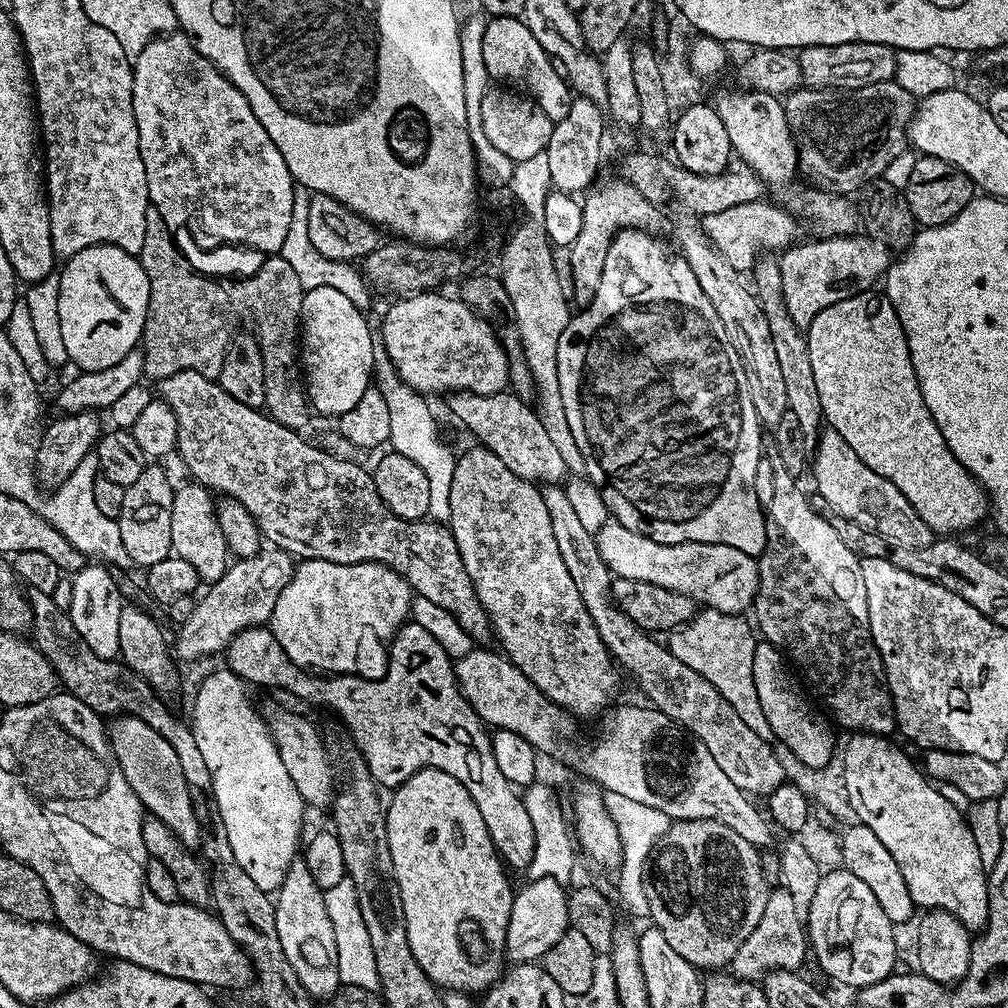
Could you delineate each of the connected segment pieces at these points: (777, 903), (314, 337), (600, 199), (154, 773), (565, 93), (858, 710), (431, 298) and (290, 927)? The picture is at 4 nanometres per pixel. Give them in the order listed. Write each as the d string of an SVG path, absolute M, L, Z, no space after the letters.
M780 886L769 891L766 910L762 910L762 918L758 926L754 926L750 938L742 942L738 954L734 954L730 965L730 972L742 980L759 981L767 972L776 972L780 968L789 970L799 969L804 955L809 955L810 941L806 935L802 916L794 906L794 898L788 893L788 889Z
M326 285L305 291L301 315L301 365L311 407L338 418L353 410L373 379L371 325L352 300Z
M617 178L613 184L608 184L605 188L598 188L599 187L589 191L587 195L583 197L582 230L579 231L578 238L574 239L572 246L569 247L566 252L566 254L568 254L568 264L572 267L572 288L570 284L570 296L575 303L577 300L577 305L580 306L587 306L594 298L594 294L598 290L598 282L602 278L602 266L606 258L606 250L608 249L610 241L614 239L620 231L626 228L639 228L642 232L660 234L660 231L664 228L664 212L660 209L663 207L657 206L653 201L646 199L642 194L638 194L638 190L630 181Z
M120 714L113 720L116 721L107 729L108 738L112 742L116 761L122 766L132 789L151 815L162 818L162 822L178 834L187 848L195 849L202 840L202 825L196 814L196 805L192 803L192 789L184 776L176 747L140 716Z
M515 16L491 17L486 26L486 35L482 38L482 59L486 61L489 77L497 85L507 86L534 100L553 122L566 118L570 110L574 93L561 69L552 57L538 46L538 38L530 34L523 19Z
M772 450L767 453L766 458L774 466L774 499L770 502L768 509L766 509L764 517L766 546L764 547L764 553L758 557L760 581L758 582L758 592L756 593L756 603L754 605L754 613L756 612L756 620L754 619L755 627L765 641L780 649L796 668L798 666L804 671L805 678L816 687L817 694L824 699L825 706L832 711L833 717L831 716L831 719L833 721L836 719L842 727L852 728L848 730L851 730L853 733L873 732L876 736L891 737L898 728L896 711L892 705L892 695L888 689L888 680L884 677L884 663L874 646L874 638L870 630L870 614L868 613L868 603L866 602L866 582L862 578L860 557L854 554L854 550L850 550L850 546L846 546L846 542L842 542L842 538L838 538L838 530L834 530L834 526L830 526L830 522L826 522L826 518L822 518L822 514L818 514L814 510L811 499L807 495L804 497L803 490L796 485L799 484L797 477L792 476L790 470L786 470L786 466L782 466L780 455Z
M429 290L397 299L400 301L389 306L388 313L384 316L384 324L379 325L378 329L385 338L390 362L396 367L402 382L421 394L473 392L485 396L505 391L509 387L508 356L493 325L455 295L439 296L440 294L439 291Z
M297 858L288 867L286 878L274 893L274 903L278 922L278 938L282 942L282 950L286 950L286 958L289 959L290 966L294 966L294 974L298 974L302 986L306 986L313 1001L327 1000L342 987L338 974L338 946L334 943L334 926L330 926L330 914L326 914L324 889L318 886L318 882L314 880L314 874L310 874L310 866L306 866L304 859Z

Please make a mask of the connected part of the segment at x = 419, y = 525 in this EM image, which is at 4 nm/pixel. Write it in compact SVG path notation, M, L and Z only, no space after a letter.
M182 370L178 374L170 374L170 378L159 381L158 390L159 399L170 406L170 410L174 410L176 421L178 422L178 438L176 446L178 456L184 459L184 464L188 467L188 472L193 481L197 484L204 485L205 488L213 493L219 494L221 497L229 500L236 500L243 506L250 515L256 519L256 526L259 528L263 539L267 541L273 548L281 548L284 552L288 552L297 561L301 560L325 560L326 562L342 562L343 564L365 564L365 562L374 562L375 564L385 564L394 569L398 574L402 574L408 579L413 593L419 599L429 600L438 606L442 606L444 610L452 613L457 622L466 630L466 634L472 637L473 641L480 642L487 636L490 636L490 625L488 615L484 607L480 605L478 594L474 590L474 586L470 582L470 574L466 574L466 566L462 562L462 554L458 550L458 542L452 537L452 529L443 523L437 522L431 518L422 520L403 520L393 514L386 506L386 502L382 500L376 489L376 483L369 469L363 468L363 463L355 460L340 460L339 457L332 455L324 450L324 448L315 444L307 444L303 440L301 433L295 428L287 428L282 426L278 421L273 420L267 411L251 408L250 406L242 406L242 402L238 402L238 398L230 398L230 394L226 394L226 390L222 390L222 386L216 381L206 378L202 374L198 374L194 370Z

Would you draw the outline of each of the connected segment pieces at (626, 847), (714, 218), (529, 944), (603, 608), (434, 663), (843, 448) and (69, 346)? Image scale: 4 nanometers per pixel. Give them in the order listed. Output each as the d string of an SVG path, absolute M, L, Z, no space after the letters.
M604 792L606 810L610 810L610 818L614 818L614 826L618 826L618 834L622 838L622 858L618 875L620 875L620 900L619 903L628 907L632 916L650 917L650 902L646 902L646 890L644 889L644 867L648 865L648 859L652 853L652 847L666 834L668 827L673 824L673 819L668 817L653 806L644 806L641 802L624 798L620 794Z
M761 198L754 202L746 202L742 206L730 206L730 210L721 210L718 214L703 217L704 232L710 238L710 242L718 250L718 254L722 254L722 258L726 258L726 262L730 262L730 266L734 266L734 270L741 274L751 273L757 256L765 250L776 254L797 243L797 221L775 203L767 204L766 200Z
M553 876L527 881L527 885L513 895L511 904L510 922L507 923L507 934L505 955L513 963L533 963L543 959L543 956L549 952L550 946L554 946L562 934L571 925L571 903L567 889L561 881L556 880Z
M548 486L543 489L546 510L550 510L550 526L554 526L554 539L558 541L558 551L562 554L562 562L566 562L566 571L570 573L570 579L574 582L574 586L578 586L578 594L582 594L582 602L590 614L602 642L611 652L613 661L619 665L621 663L630 675L636 676L641 690L644 691L646 698L644 700L651 707L668 715L685 731L691 732L701 740L703 746L710 750L710 754L721 766L723 773L734 782L735 786L753 797L767 797L768 793L773 792L779 784L785 783L786 780L784 768L780 765L775 750L771 748L773 745L767 740L758 738L758 734L754 734L754 730L750 730L750 726L746 726L746 722L742 722L742 718L738 718L734 706L730 706L730 702L726 702L726 698L722 698L722 694L718 694L718 690L714 690L714 686L710 686L710 682L706 682L706 678L702 678L702 674L690 670L690 666L686 666L686 662L678 662L678 658L674 658L674 654L669 652L661 641L660 644L656 641L659 639L655 635L643 632L633 620L626 618L626 614L613 602L612 581L614 577L612 571L606 566L606 562L602 562L602 554L596 545L593 529L590 530L584 525L579 510L572 505L571 498L562 489L563 487L560 486Z
M414 622L401 624L388 649L388 673L381 680L309 674L282 650L268 626L239 632L228 643L227 656L227 667L249 685L285 688L308 704L315 700L329 704L344 719L343 727L364 755L377 785L394 790L423 768L437 768L458 778L470 790L470 798L478 802L501 860L509 869L528 869L536 850L536 835L524 797L498 770L489 729L460 691L453 657L430 630L422 630Z
M825 427L819 433L814 444L814 461L810 470L816 474L815 491L845 518L850 518L850 522L858 522L858 526L874 530L898 546L921 548L932 543L932 528L926 526L922 518L918 518L918 510L906 502L906 494L902 494L894 482L882 478L882 474L874 474L874 470L870 470L870 466L866 466L866 462L862 462L854 450L850 450L846 438L842 438L838 430Z
M95 244L78 254L67 257L63 264L64 269L60 268L58 272L61 280L61 290L58 294L58 315L61 322L63 345L66 346L68 359L72 364L77 364L77 369L86 372L106 370L106 366L114 366L114 362L122 362L122 358L126 358L126 354L137 351L138 345L141 343L146 314L148 313L148 303L150 302L150 282L146 278L146 270L142 270L142 262L139 255L122 250L113 244Z

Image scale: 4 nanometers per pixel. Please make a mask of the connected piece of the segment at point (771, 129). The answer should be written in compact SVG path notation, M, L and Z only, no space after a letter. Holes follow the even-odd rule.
M743 90L733 96L724 96L715 101L716 113L730 134L733 153L750 166L750 170L762 181L765 189L773 188L777 205L783 206L793 217L809 220L817 237L851 236L858 228L858 212L847 195L819 192L816 188L803 188L795 184L798 169L796 138L788 128L788 119L783 103L777 97L765 92ZM785 204L785 205L784 205ZM801 216L801 217L800 217Z

